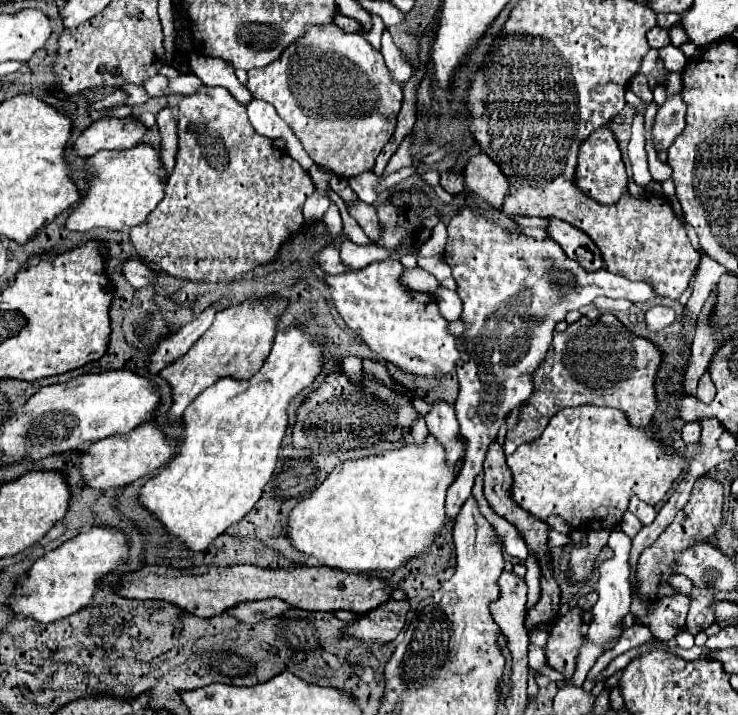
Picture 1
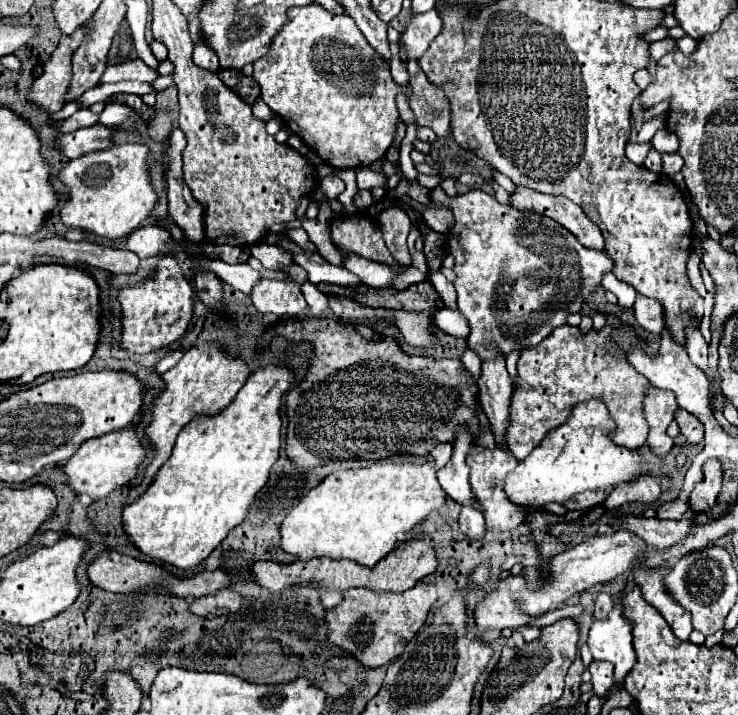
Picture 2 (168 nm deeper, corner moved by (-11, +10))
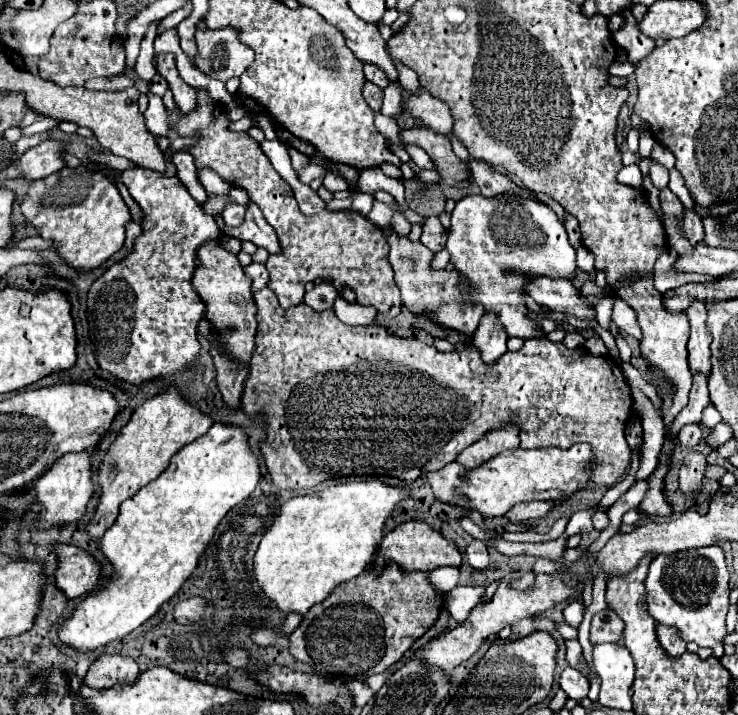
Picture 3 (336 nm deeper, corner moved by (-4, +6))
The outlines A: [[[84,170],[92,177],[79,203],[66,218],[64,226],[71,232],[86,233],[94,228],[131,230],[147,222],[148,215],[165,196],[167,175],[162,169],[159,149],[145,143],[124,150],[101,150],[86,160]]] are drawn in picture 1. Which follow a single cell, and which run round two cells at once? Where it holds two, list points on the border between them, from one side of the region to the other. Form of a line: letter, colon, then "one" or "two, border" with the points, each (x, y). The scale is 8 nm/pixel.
A: one

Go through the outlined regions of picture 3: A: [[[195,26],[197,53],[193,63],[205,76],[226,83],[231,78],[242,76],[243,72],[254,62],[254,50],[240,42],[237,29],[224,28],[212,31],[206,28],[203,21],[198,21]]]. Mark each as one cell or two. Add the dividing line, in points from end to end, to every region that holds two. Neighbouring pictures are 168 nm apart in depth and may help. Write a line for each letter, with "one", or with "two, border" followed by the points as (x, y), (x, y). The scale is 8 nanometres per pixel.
A: one

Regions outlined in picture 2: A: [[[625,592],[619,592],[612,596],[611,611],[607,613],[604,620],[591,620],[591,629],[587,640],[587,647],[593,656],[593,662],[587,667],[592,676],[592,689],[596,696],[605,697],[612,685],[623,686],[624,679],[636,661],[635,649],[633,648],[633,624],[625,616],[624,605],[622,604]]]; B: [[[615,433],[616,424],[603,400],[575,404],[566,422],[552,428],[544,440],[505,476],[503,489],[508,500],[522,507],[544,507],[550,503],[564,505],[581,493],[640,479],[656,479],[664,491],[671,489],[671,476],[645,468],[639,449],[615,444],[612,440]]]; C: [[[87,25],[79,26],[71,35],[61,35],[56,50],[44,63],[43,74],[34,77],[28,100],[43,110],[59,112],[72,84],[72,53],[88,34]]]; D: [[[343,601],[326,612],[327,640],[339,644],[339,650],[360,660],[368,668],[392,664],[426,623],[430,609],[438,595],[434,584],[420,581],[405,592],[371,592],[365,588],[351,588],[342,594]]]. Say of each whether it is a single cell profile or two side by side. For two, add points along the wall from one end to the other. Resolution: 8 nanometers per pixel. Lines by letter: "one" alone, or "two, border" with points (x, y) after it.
A: two, border (593, 659), (607, 660), (612, 664), (612, 681), (614, 684)
B: one
C: one
D: one

